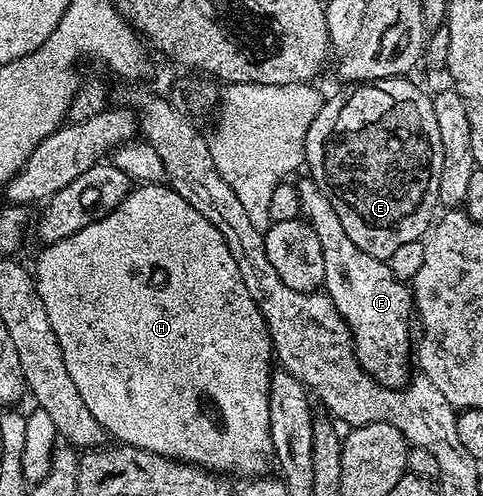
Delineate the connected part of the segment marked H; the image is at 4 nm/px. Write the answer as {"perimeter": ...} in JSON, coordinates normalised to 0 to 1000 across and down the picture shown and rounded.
{"perimeter":[[[294,371],[271,381],[269,393],[230,431],[182,452],[174,460],[166,460],[166,468],[157,468],[147,480],[101,490],[89,504],[95,506],[81,516],[79,544],[75,542],[75,571],[83,603],[89,605],[91,617],[97,621],[99,647],[108,653],[108,663],[116,669],[116,679],[124,690],[135,740],[141,742],[141,752],[149,758],[159,788],[166,790],[168,804],[174,806],[184,831],[205,849],[230,885],[265,899],[280,899],[292,907],[304,907],[317,915],[329,915],[342,923],[356,923],[398,940],[414,940],[429,952],[476,952],[468,948],[487,948],[493,956],[518,956],[509,960],[542,960],[557,950],[551,946],[557,944],[559,931],[563,940],[563,917],[567,915],[565,895],[559,891],[555,847],[557,770],[563,752],[559,671],[551,659],[551,647],[542,643],[538,621],[530,621],[530,605],[522,605],[522,597],[513,597],[513,581],[505,581],[505,565],[497,565],[497,540],[489,540],[489,524],[480,524],[480,508],[472,508],[464,476],[455,476],[447,452],[422,444],[422,435],[414,435],[414,427],[406,427],[406,419],[398,419],[398,411],[389,411],[389,403],[381,403],[381,395],[373,395],[362,383],[352,381],[350,373]]]}

